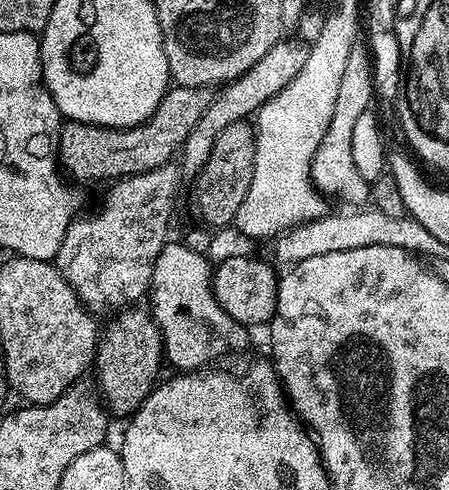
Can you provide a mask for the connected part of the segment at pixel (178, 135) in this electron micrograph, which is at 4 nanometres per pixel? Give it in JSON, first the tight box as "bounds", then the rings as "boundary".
{"bounds":[59,87,213,182],"boundary":[[[169,87],[154,114],[133,128],[99,128],[96,124],[68,120],[60,125],[59,163],[69,177],[107,182],[126,176],[140,176],[163,164],[171,164],[183,149],[186,138],[190,138],[190,130],[194,130],[198,118],[206,114],[213,97],[208,88]]]}

